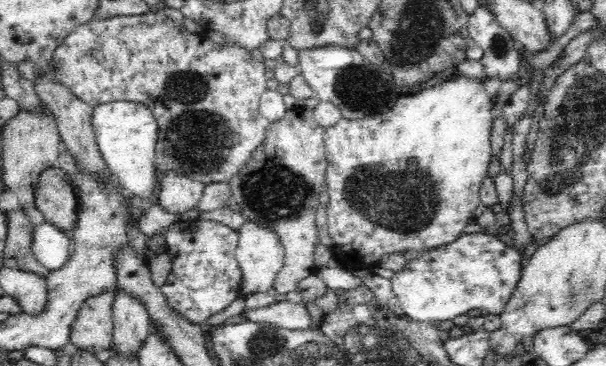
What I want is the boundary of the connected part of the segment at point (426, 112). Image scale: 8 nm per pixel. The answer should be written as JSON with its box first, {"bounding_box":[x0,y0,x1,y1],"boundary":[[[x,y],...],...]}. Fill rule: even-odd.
{"bounding_box":[323,74,497,267],"boundary":[[[462,74],[453,75],[451,78],[419,90],[416,94],[400,95],[397,103],[391,106],[385,113],[364,117],[364,118],[341,118],[324,129],[323,145],[325,159],[329,161],[329,169],[326,169],[326,185],[329,185],[329,207],[326,207],[326,213],[329,213],[329,235],[335,241],[335,253],[337,259],[341,259],[343,264],[349,267],[375,267],[379,265],[381,255],[387,253],[403,253],[403,251],[427,252],[442,245],[450,244],[458,239],[467,225],[474,222],[473,211],[480,204],[480,190],[484,180],[488,176],[487,167],[491,163],[491,131],[493,130],[493,119],[497,116],[494,112],[495,95],[487,92],[487,83],[489,78],[485,75],[482,80],[467,78]]]}

